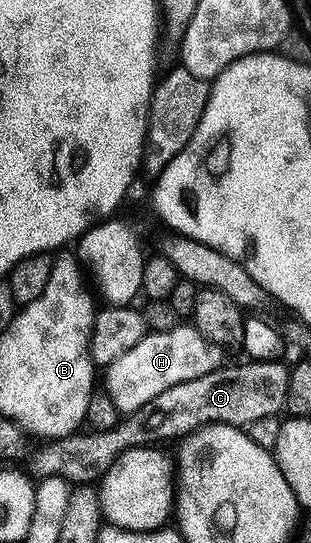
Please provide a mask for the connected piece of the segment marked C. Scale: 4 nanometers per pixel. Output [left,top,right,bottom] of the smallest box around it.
[25,359,290,486]

